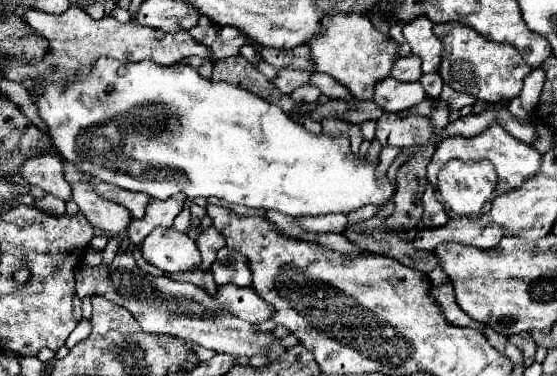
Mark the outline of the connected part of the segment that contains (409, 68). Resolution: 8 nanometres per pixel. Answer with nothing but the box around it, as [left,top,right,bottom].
[391,55,423,83]

